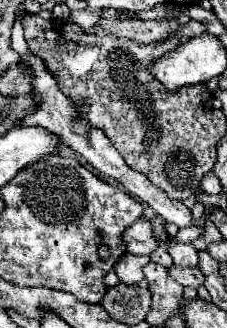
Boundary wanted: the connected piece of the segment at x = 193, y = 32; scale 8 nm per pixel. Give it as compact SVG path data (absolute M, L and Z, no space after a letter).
M190 20L188 24L182 24L180 30L182 30L184 36L202 36L202 34L208 32L206 26L202 22L198 22L198 20Z

